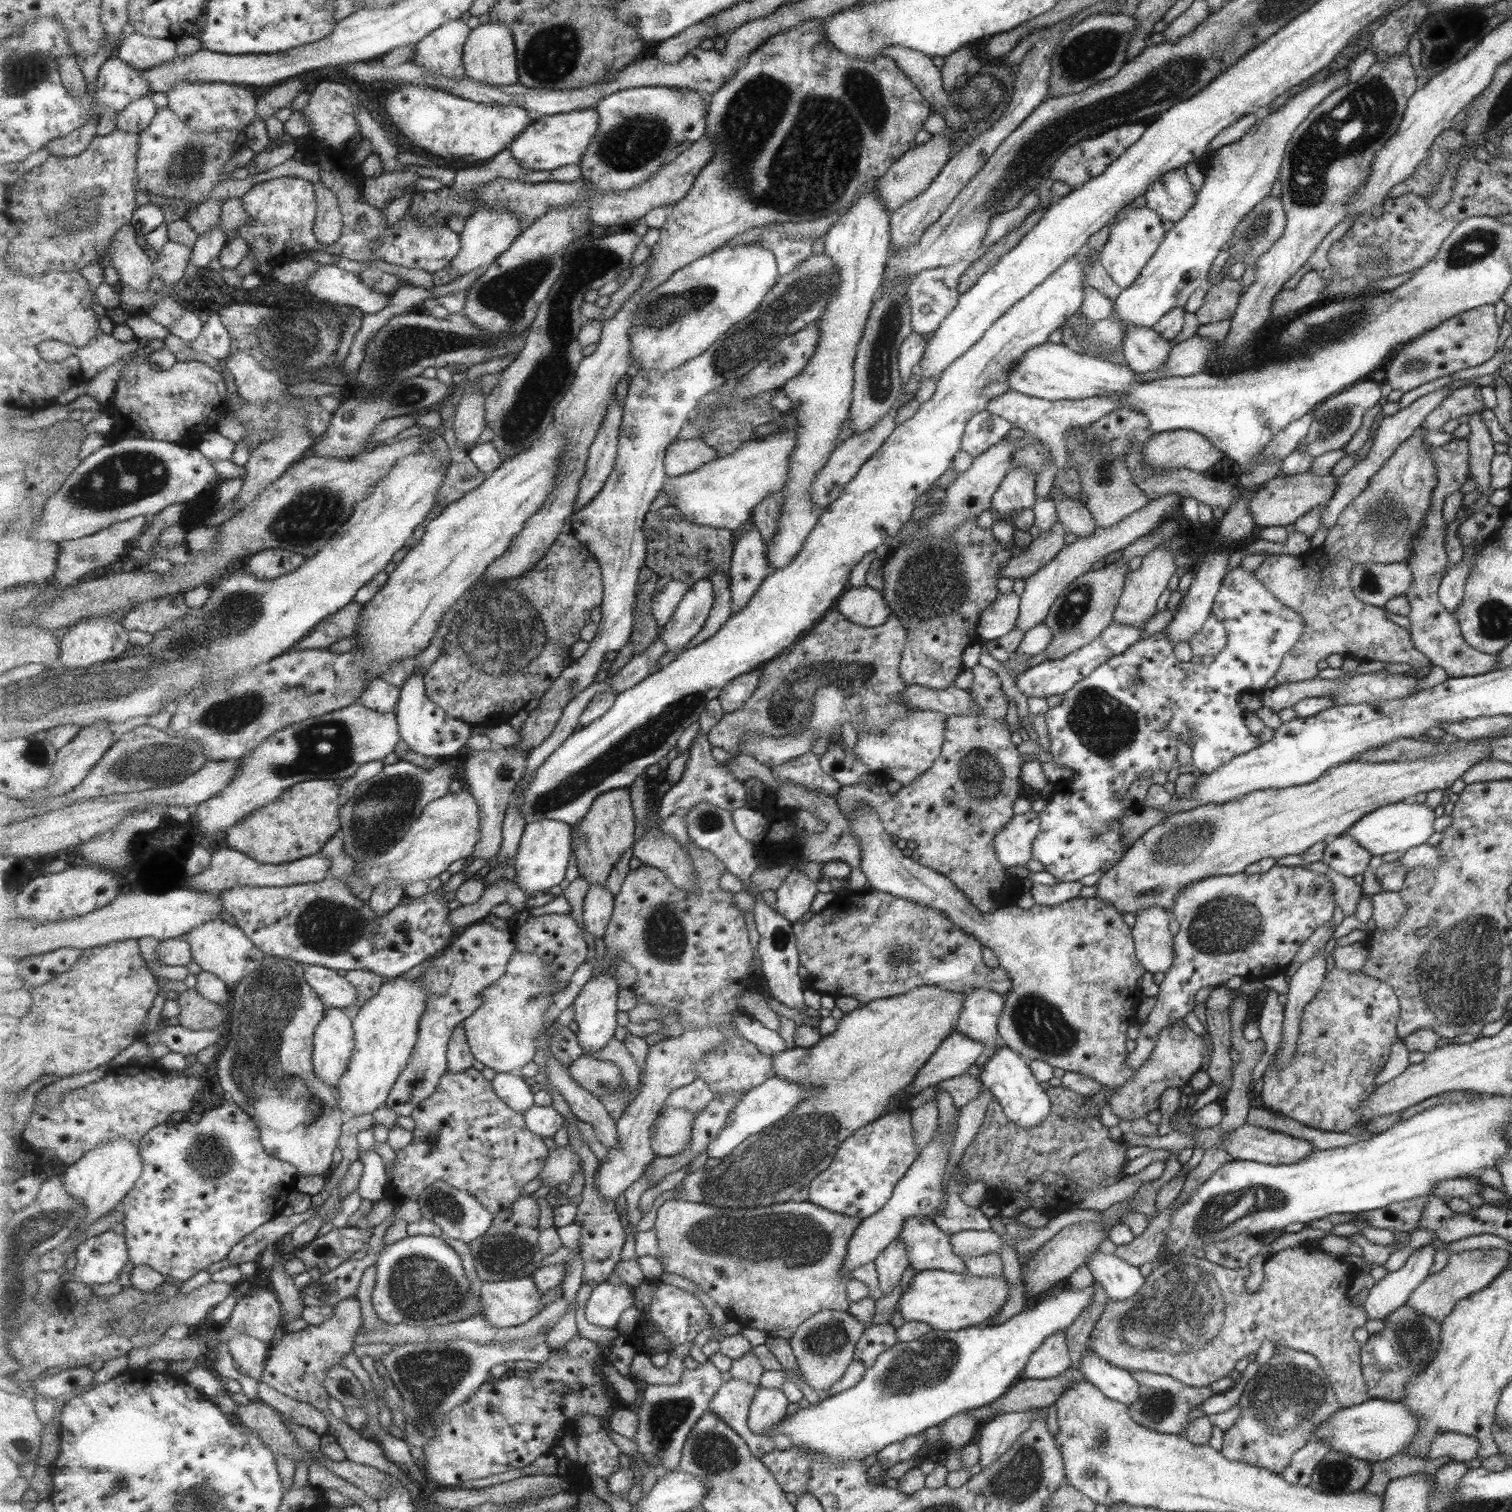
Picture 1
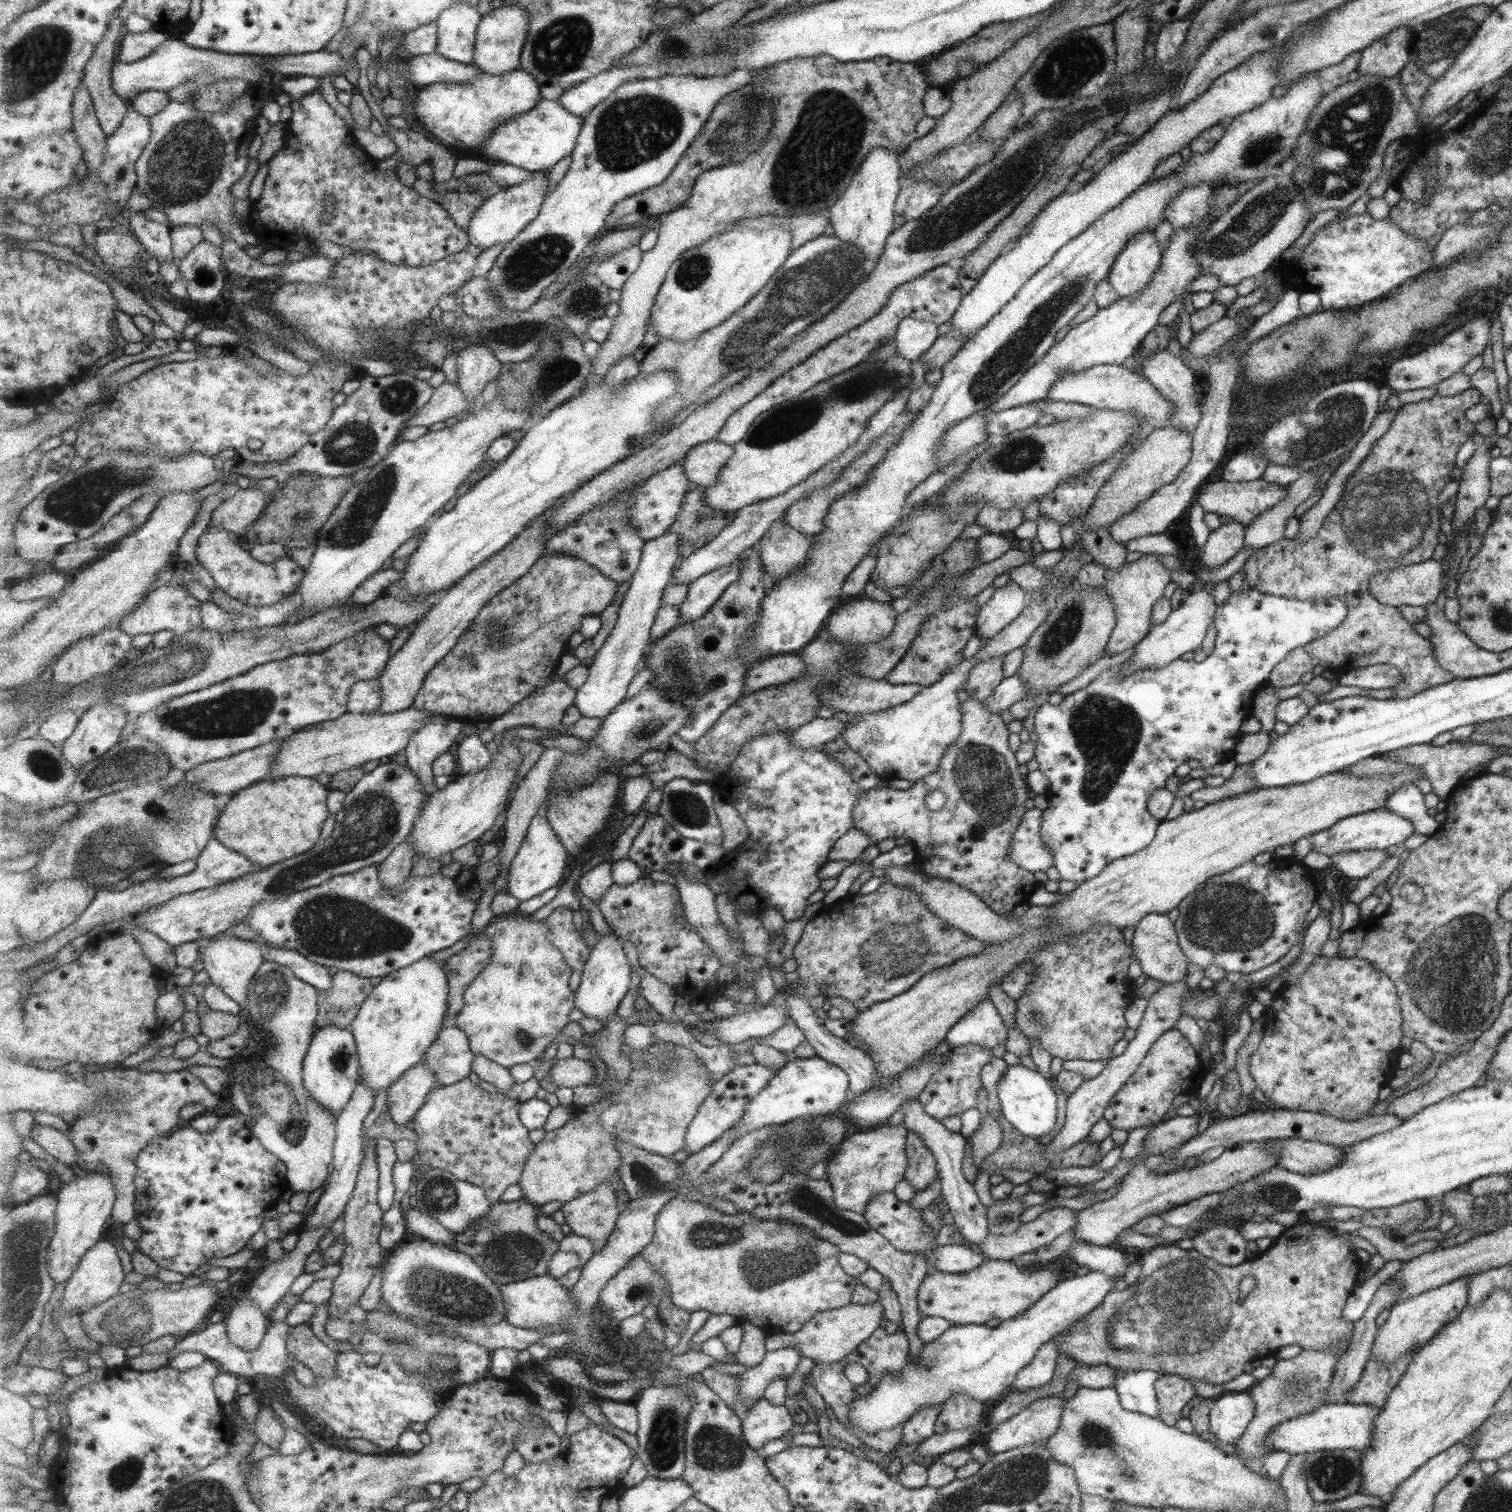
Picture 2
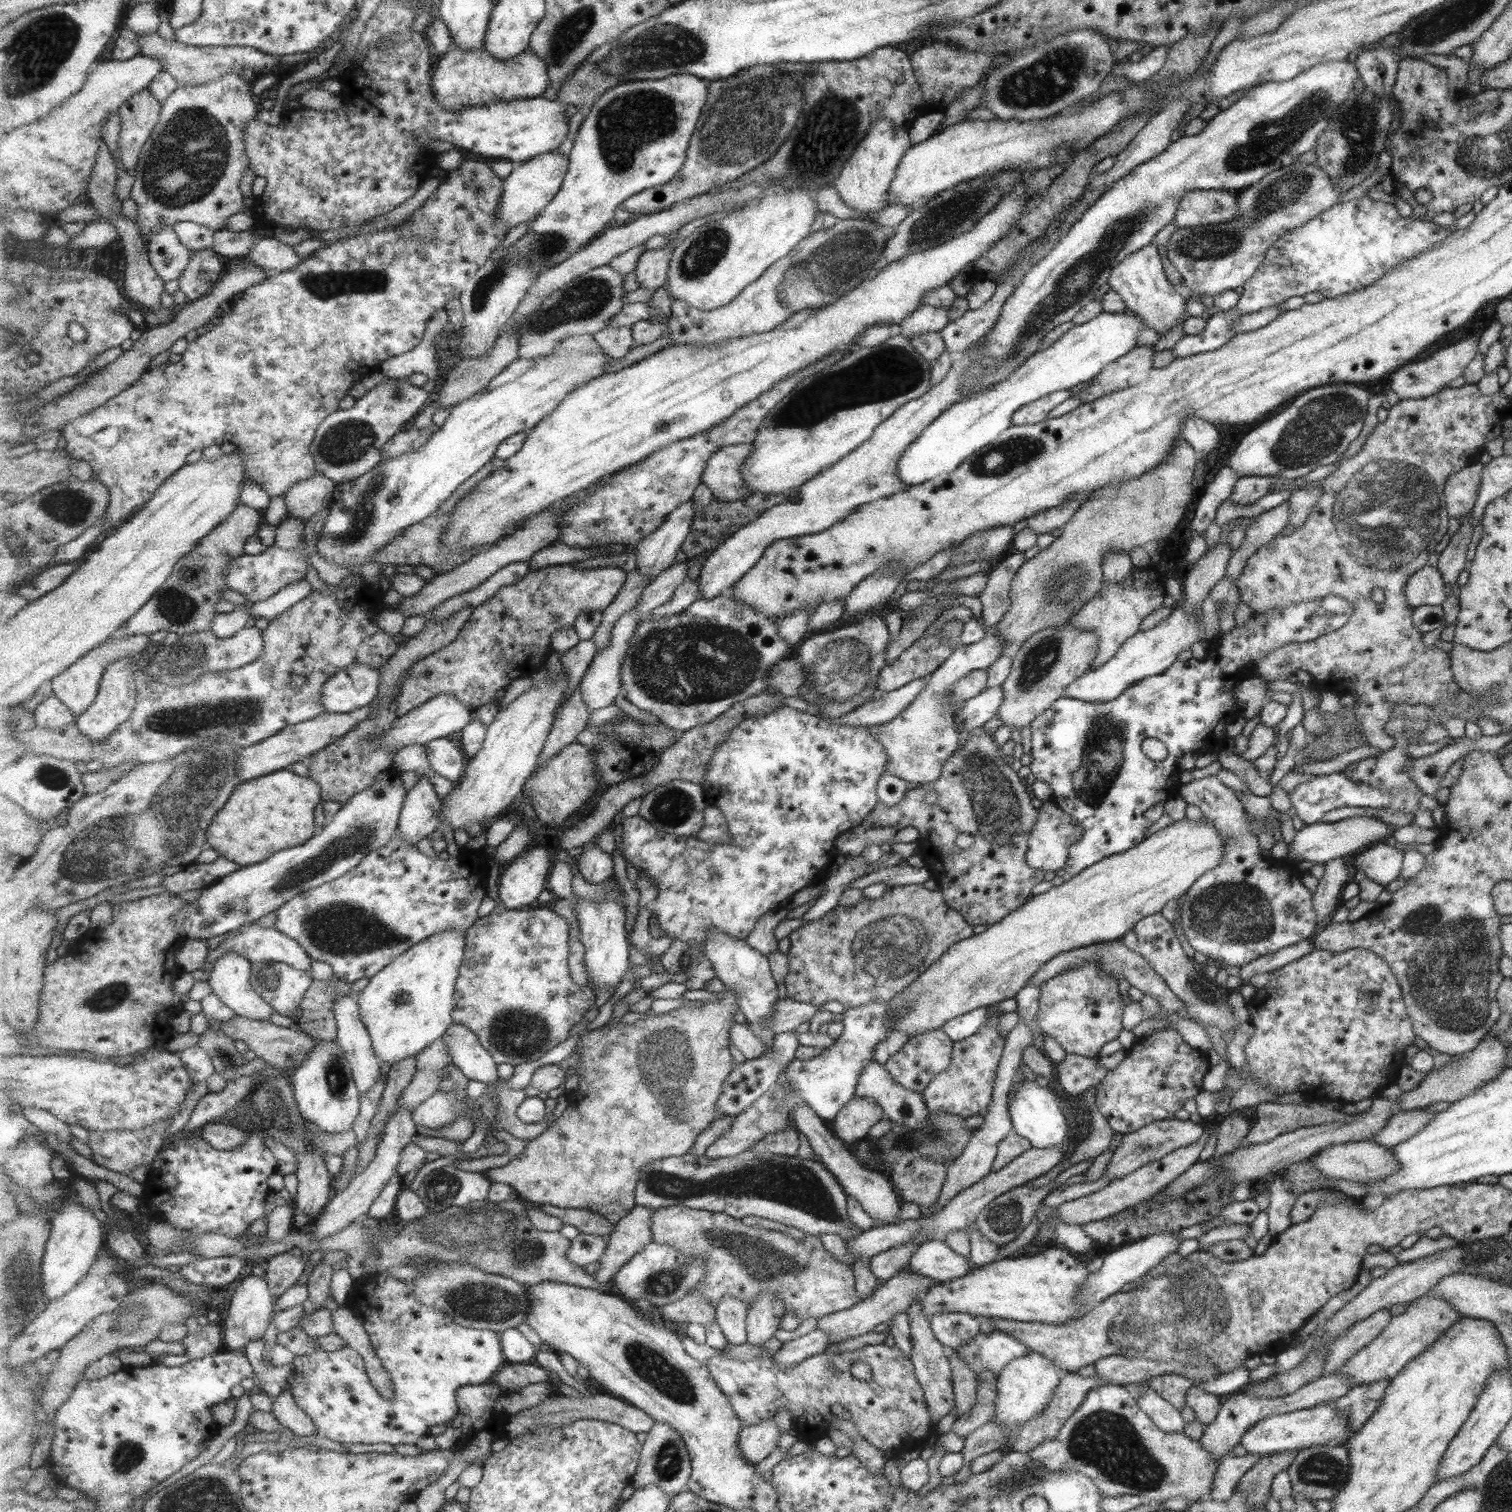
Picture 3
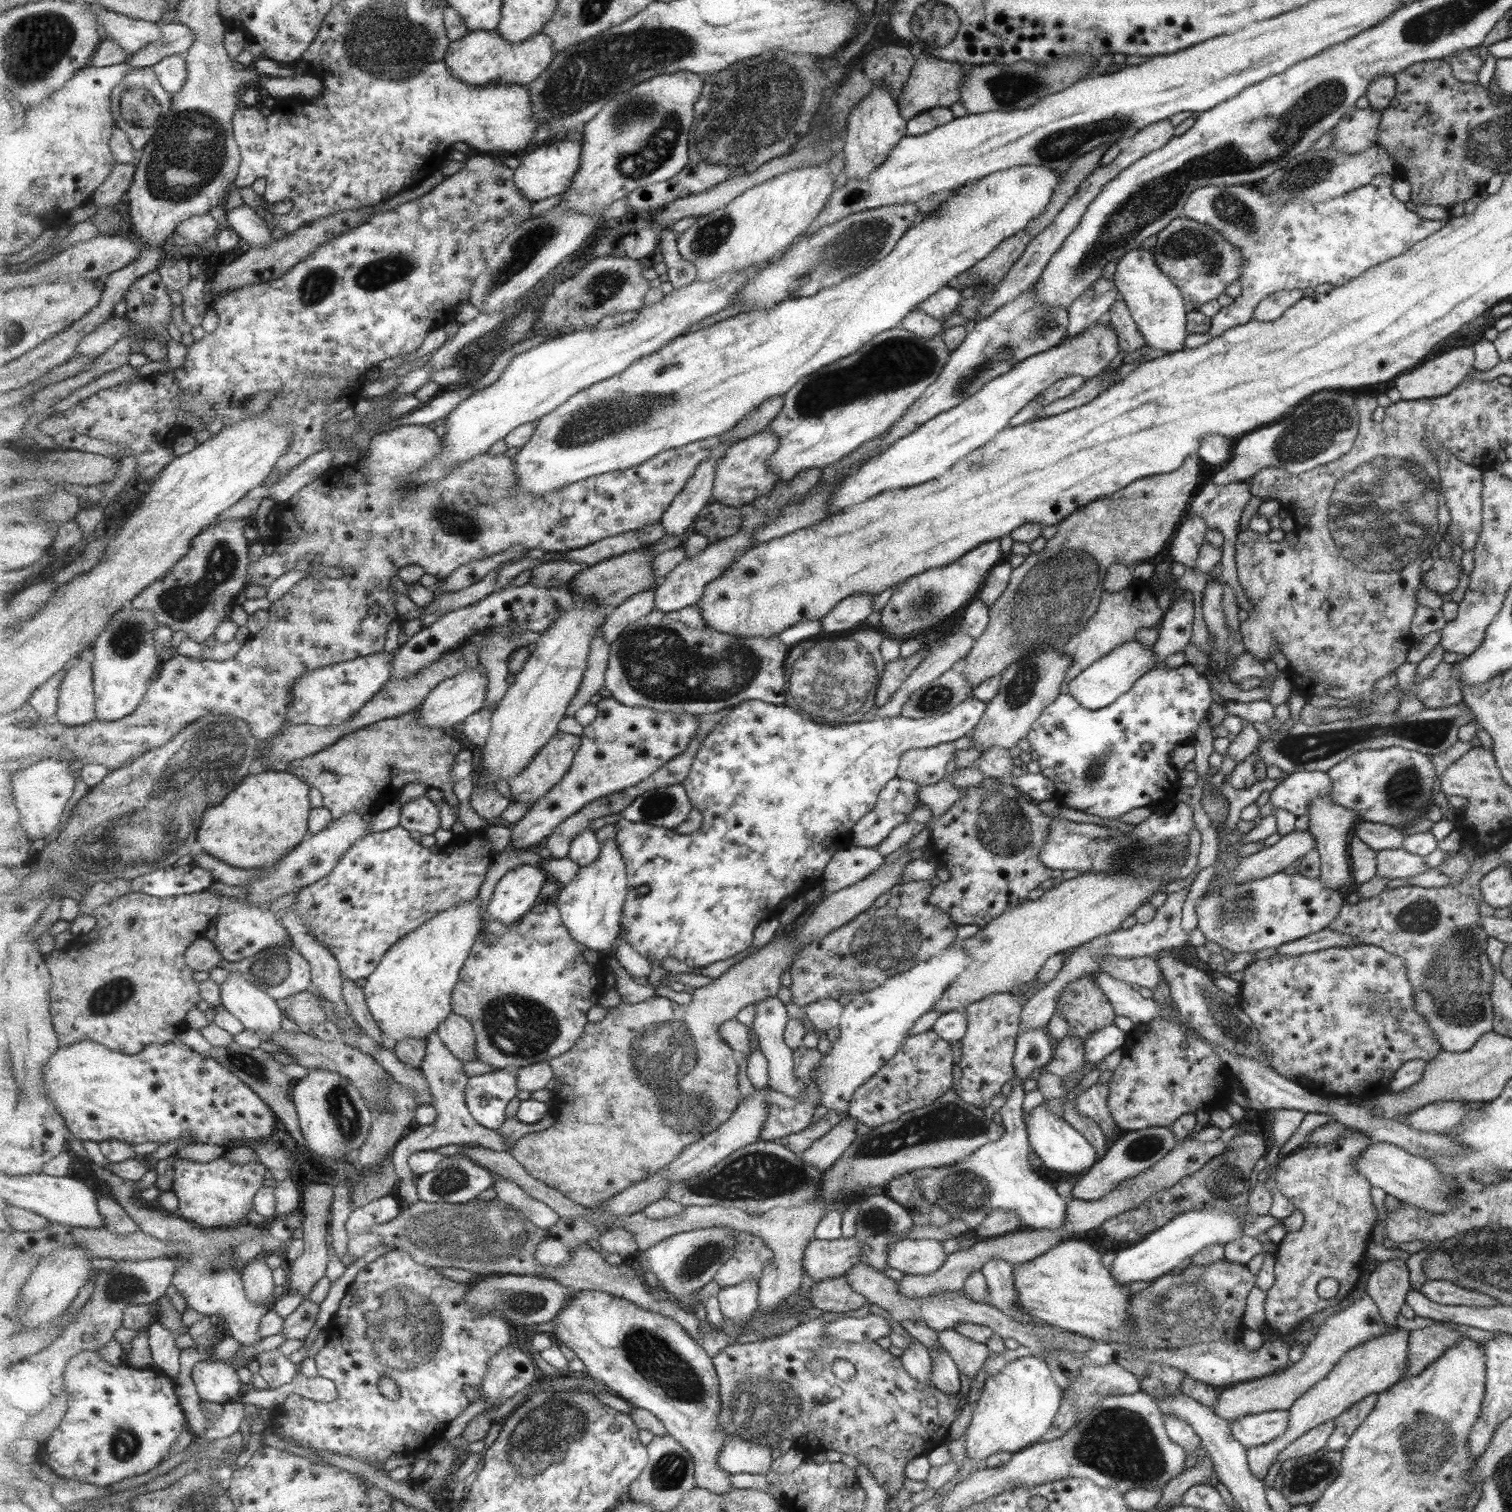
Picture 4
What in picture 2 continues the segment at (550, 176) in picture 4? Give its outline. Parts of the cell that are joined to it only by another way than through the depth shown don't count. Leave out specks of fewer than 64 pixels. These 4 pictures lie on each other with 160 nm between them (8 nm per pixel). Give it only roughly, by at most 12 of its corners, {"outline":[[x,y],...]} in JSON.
{"outline":[[548,173],[503,187],[467,233],[481,251],[509,244],[535,221]]}

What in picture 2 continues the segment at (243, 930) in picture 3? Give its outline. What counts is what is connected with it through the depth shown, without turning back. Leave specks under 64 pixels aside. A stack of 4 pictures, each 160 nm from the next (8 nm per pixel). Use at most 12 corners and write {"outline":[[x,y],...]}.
{"outline":[[264,946],[265,961],[289,966],[317,990],[330,990],[329,967],[296,950]]}

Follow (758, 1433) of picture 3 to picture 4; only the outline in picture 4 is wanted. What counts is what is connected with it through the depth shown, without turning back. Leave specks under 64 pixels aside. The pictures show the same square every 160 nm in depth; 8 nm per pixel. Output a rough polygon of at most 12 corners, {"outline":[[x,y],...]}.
{"outline":[[741,1437],[729,1439],[720,1465],[731,1474],[766,1475],[773,1448]]}

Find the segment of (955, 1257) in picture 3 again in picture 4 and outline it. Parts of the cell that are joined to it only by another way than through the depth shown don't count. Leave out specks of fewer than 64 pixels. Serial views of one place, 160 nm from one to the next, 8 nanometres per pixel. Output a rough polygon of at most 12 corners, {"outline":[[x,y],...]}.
{"outline":[[904,1238],[886,1266],[927,1275],[946,1260],[942,1242]]}

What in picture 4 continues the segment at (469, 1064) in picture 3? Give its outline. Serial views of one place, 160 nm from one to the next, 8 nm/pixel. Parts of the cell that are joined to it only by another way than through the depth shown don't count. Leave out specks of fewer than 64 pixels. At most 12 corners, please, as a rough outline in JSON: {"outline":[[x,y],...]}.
{"outline":[[454,1011],[436,1030],[463,1063],[477,1061],[477,1033]]}

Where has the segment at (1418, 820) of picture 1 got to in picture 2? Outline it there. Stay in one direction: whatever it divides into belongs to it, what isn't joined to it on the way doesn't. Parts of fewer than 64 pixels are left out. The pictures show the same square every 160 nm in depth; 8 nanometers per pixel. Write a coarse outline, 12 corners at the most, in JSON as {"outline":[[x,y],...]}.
{"outline":[[1387,809],[1342,818],[1303,851],[1386,850],[1414,834]]}

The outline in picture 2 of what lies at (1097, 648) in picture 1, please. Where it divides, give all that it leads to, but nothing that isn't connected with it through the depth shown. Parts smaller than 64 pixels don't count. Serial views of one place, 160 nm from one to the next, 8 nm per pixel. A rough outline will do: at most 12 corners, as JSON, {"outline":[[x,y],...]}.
{"outline":[[1019,675],[1003,677],[981,700],[991,714],[1000,714],[1028,696]]}

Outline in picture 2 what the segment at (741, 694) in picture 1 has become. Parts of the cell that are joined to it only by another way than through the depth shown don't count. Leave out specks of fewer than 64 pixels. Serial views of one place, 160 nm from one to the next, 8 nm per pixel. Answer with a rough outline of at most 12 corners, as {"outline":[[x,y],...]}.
{"outline":[[789,653],[756,662],[745,677],[750,695],[796,679],[805,663]]}

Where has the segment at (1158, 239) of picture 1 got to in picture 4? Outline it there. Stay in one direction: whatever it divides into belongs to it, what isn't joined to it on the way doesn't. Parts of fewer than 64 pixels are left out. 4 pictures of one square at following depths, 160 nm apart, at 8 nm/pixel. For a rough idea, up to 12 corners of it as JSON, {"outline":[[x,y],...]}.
{"outline":[[1151,249],[1115,264],[1112,283],[1145,345],[1172,353],[1187,308]]}

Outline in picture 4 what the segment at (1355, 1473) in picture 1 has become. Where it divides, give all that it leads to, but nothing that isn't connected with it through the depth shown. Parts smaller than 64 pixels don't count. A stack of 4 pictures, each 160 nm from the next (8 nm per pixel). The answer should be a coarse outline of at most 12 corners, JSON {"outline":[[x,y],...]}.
{"outline":[[1342,1451],[1294,1459],[1282,1476],[1291,1507],[1313,1503],[1339,1476]]}

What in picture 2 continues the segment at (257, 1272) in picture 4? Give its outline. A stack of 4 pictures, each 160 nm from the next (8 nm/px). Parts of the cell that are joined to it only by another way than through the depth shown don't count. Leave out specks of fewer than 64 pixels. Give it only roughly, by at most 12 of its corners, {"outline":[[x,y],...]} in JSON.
{"outline":[[248,1295],[225,1321],[233,1344],[262,1346],[273,1323]]}

